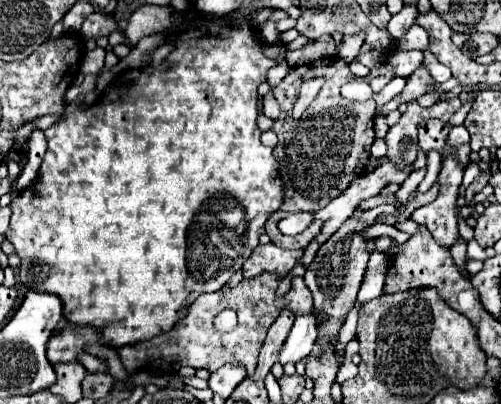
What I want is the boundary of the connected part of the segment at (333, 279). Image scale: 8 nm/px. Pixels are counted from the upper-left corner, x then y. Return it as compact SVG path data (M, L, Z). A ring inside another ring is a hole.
M348 218L338 232L320 246L312 266L308 268L304 280L306 286L312 292L314 298L314 312L318 316L322 316L322 324L318 328L318 342L312 350L310 356L318 356L324 350L324 344L328 344L328 340L332 340L332 336L336 336L348 316L348 312L352 310L354 302L356 302L356 294L358 288L362 284L364 278L364 270L368 264L368 250L366 250L366 238L362 236L362 232L368 228L370 224L358 220L358 218Z

